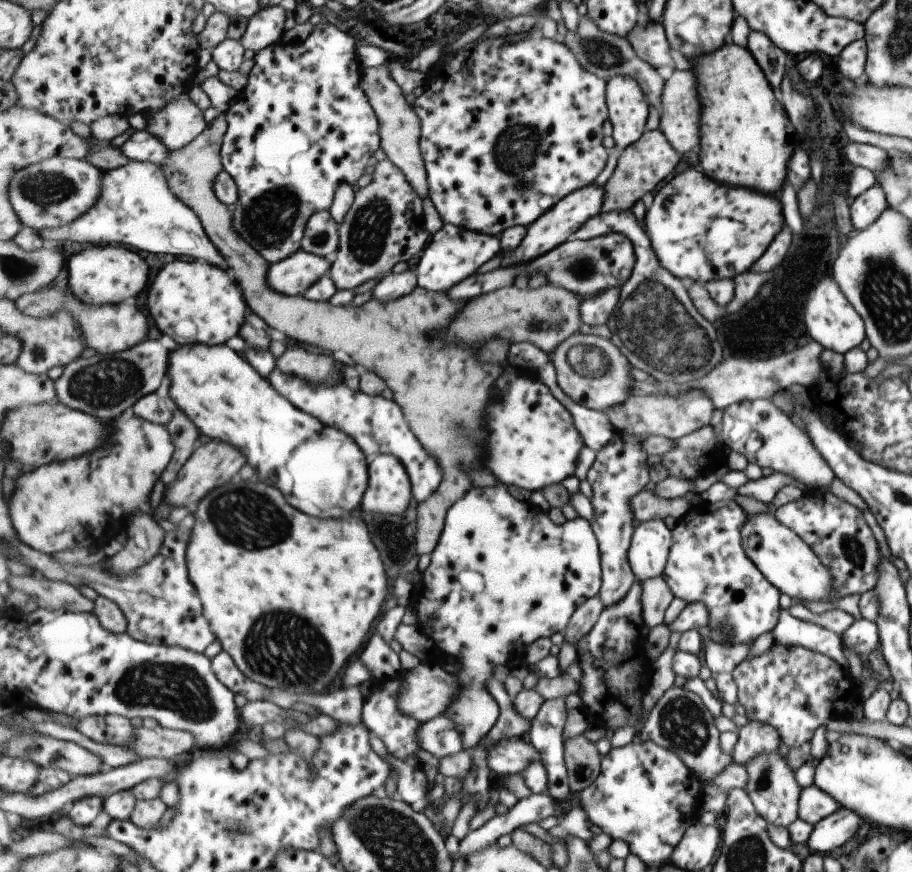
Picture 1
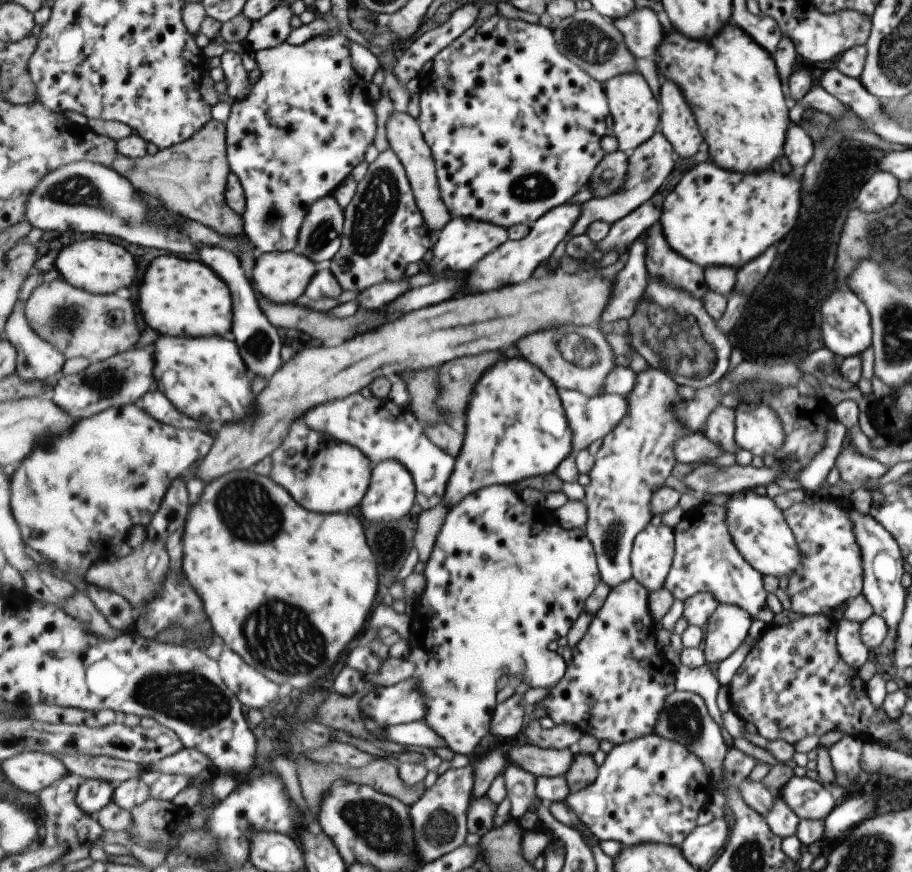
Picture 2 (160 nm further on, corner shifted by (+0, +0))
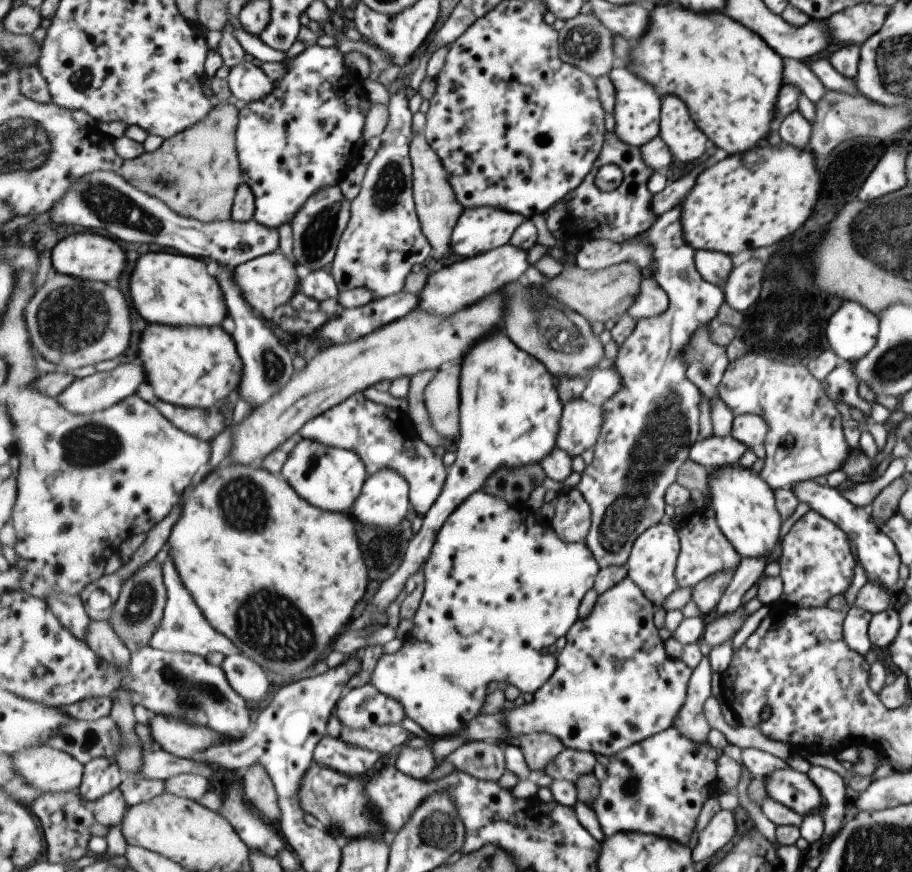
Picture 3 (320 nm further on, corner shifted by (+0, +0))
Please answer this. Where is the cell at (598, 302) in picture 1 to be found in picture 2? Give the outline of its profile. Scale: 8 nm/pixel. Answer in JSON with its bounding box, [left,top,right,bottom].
[600,230,651,321]

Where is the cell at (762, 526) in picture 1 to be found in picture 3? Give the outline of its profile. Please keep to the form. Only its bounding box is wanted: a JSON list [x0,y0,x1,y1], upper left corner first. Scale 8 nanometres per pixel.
[708,465,781,557]

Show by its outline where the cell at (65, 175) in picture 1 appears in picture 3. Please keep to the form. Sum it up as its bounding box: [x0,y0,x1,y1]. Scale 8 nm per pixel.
[43,171,279,266]

